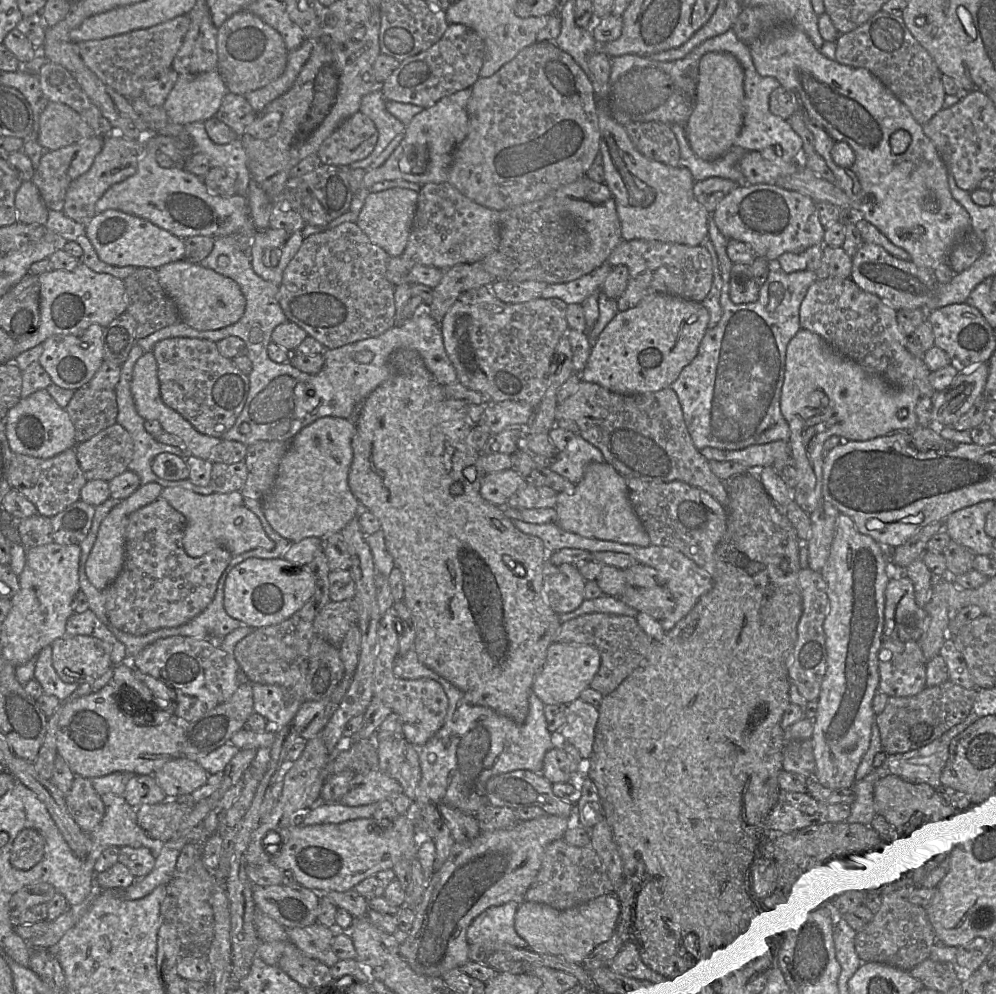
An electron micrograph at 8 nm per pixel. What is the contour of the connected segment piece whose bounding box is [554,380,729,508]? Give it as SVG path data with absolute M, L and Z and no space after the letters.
M581 380L576 392L557 404L554 415L556 421L574 421L579 427L579 435L598 448L605 461L624 477L655 482L682 481L704 490L727 507L726 483L713 473L709 461L694 446L681 404L671 388L620 394Z

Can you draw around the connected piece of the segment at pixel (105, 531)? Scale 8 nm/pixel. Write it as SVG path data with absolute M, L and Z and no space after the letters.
M157 483L143 484L128 498L119 501L104 518L100 525L95 543L85 562L86 576L96 589L104 591L122 570L125 556L125 531L129 516L136 510L158 499L163 489L164 488Z

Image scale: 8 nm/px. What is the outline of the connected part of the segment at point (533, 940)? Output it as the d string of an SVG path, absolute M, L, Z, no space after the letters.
M614 894L599 896L587 903L567 910L558 910L547 904L523 901L515 914L515 930L528 944L528 948L541 955L560 957L574 964L583 964L589 955L614 934L620 916L620 902Z

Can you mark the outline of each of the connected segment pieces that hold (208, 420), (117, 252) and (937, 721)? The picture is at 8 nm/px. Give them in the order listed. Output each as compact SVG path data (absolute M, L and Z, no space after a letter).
M174 337L157 342L152 350L157 361L162 401L178 412L198 432L222 440L241 413L249 393L248 376L237 369L231 359L222 356L214 342L206 339Z
M109 209L95 214L86 223L86 235L94 246L98 257L113 266L157 269L170 262L184 260L183 239L146 219L120 210Z
M948 680L933 687L926 686L914 696L889 697L884 710L875 716L875 723L880 731L882 751L887 755L902 755L931 744L951 728L966 720L973 708L976 695L976 687L967 689Z

